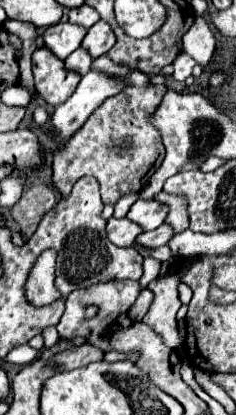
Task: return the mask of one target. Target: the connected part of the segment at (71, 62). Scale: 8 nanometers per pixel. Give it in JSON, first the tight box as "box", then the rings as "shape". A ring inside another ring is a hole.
{"box":[64,48,92,76],"shape":[[[78,48],[76,52],[72,52],[64,62],[66,62],[66,66],[70,70],[74,70],[74,72],[78,72],[82,76],[86,72],[90,72],[90,68],[92,68],[92,56],[84,48]]]}

